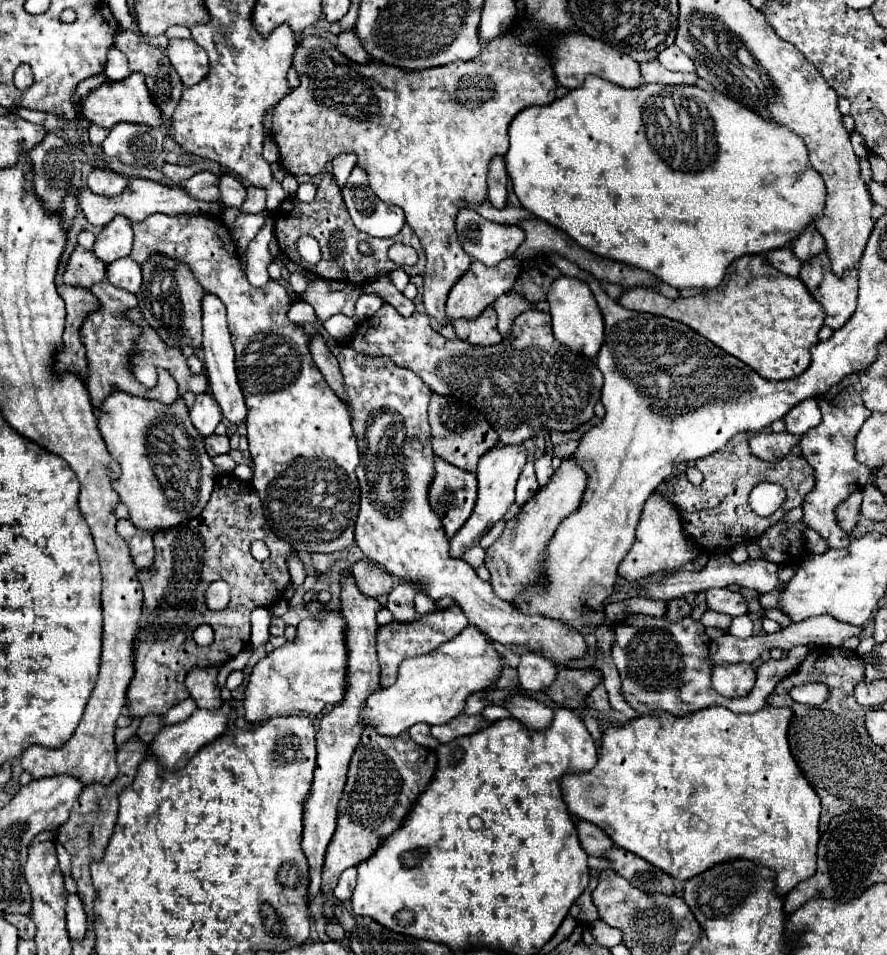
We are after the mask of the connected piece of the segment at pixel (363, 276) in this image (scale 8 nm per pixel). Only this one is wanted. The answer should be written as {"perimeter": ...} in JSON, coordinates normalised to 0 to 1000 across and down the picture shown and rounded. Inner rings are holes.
{"perimeter":[[[366,184],[360,195],[357,195],[357,207],[355,212],[351,214],[339,214],[339,212],[328,212],[328,216],[317,216],[312,220],[312,232],[310,232],[310,245],[312,245],[312,253],[315,253],[315,260],[319,264],[319,268],[324,268],[328,274],[342,279],[344,283],[353,285],[353,287],[360,287],[364,289],[366,293],[389,293],[398,299],[407,299],[411,295],[416,295],[416,291],[421,291],[421,287],[425,285],[441,285],[445,281],[450,281],[448,276],[443,276],[439,270],[436,270],[436,260],[445,253],[452,253],[452,255],[461,255],[470,262],[472,266],[472,274],[468,279],[454,279],[454,283],[459,287],[477,287],[479,283],[479,264],[472,255],[472,249],[468,247],[468,243],[457,235],[454,243],[445,245],[443,249],[436,249],[436,251],[427,251],[427,249],[418,249],[405,241],[400,241],[400,235],[396,232],[396,226],[391,224],[391,218],[387,214],[387,207],[384,207],[384,197],[380,195],[380,191],[371,184]],[[339,247],[353,247],[360,258],[362,258],[362,264],[364,264],[364,270],[360,276],[351,279],[346,274],[342,274],[335,266],[335,251]],[[407,253],[416,253],[418,260],[421,260],[421,266],[411,268],[402,262],[402,258]]]}

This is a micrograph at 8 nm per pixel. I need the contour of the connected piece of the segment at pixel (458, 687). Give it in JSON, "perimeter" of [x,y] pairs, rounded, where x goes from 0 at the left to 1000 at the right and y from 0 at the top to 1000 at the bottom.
{"perimeter":[[[529,653],[517,666],[513,666],[513,670],[497,674],[493,681],[454,691],[448,714],[439,720],[423,723],[411,733],[407,743],[409,760],[418,760],[434,771],[450,771],[470,756],[486,760],[504,758],[508,752],[520,748],[526,729],[556,718],[563,704],[563,685],[551,676],[551,668]]]}

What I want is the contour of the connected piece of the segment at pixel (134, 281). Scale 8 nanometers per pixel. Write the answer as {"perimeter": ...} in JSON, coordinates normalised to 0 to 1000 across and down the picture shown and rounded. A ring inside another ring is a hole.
{"perimeter":[[[136,270],[121,279],[121,291],[127,299],[154,308],[159,302],[159,279],[150,270]]]}

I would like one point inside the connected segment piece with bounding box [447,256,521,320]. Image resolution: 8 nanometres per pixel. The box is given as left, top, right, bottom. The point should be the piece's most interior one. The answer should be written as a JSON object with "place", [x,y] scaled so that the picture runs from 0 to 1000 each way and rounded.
{"place":[542,299]}

